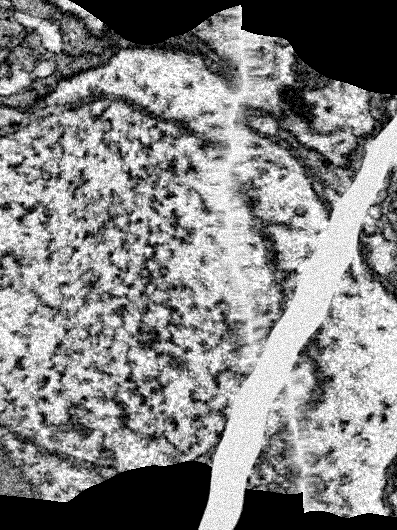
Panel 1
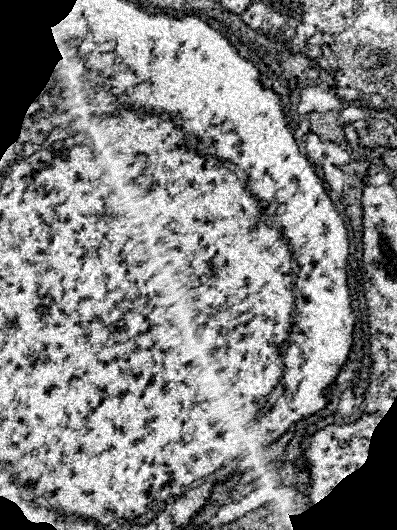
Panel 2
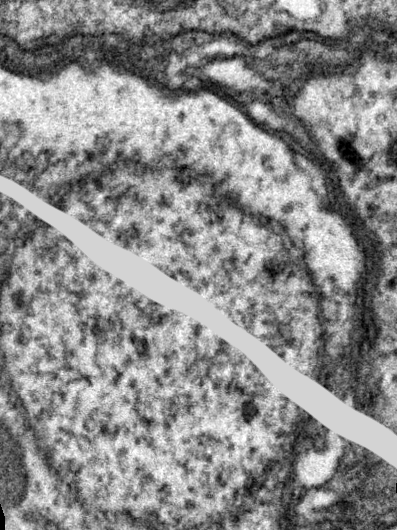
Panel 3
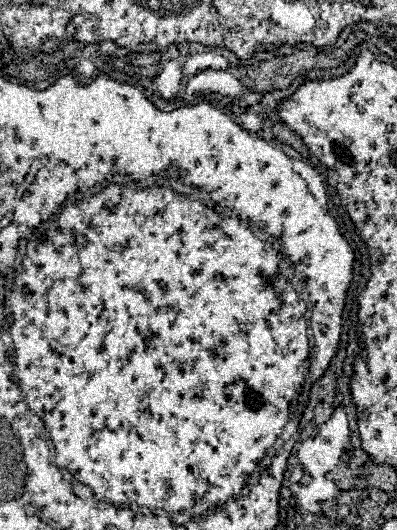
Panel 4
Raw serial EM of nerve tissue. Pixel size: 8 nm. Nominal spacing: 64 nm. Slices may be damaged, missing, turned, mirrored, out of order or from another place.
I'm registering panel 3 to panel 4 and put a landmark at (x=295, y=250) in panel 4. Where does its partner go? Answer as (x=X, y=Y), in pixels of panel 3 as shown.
(x=298, y=245)

